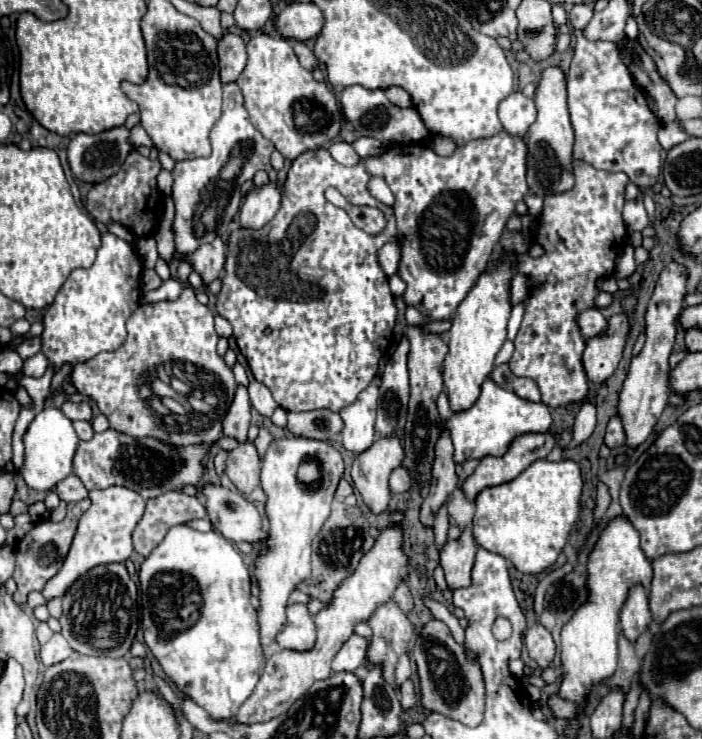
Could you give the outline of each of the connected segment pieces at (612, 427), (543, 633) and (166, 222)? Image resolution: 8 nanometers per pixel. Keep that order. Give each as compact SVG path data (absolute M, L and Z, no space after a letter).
M613 415L613 417L609 419L607 433L605 433L605 445L611 447L611 449L625 445L625 431L623 431L621 417L619 417L619 415Z
M533 625L531 629L527 629L527 635L525 635L525 647L529 651L529 657L533 661L537 661L539 669L547 669L553 659L555 659L555 641L551 637L551 633L541 625Z
M165 197L163 201L164 214L161 217L159 231L155 233L157 239L157 249L159 255L169 261L173 257L175 251L175 233L173 233L173 217L175 214L175 206L171 197Z

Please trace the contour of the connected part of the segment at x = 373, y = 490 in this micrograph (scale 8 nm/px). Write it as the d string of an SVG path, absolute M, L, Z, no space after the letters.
M397 435L389 439L377 437L367 451L357 455L351 467L351 479L371 513L379 515L387 511L391 499L389 477L395 467L401 467L401 461L403 449Z

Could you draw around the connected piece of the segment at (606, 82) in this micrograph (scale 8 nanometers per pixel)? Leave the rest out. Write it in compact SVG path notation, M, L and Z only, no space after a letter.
M575 31L577 43L571 59L571 67L567 73L567 95L569 95L569 113L571 125L575 131L573 159L587 161L595 169L605 171L623 171L629 175L633 183L641 189L651 189L661 173L661 145L657 141L657 131L661 123L651 113L647 99L643 97L643 89L631 81L629 69L619 59L619 47L609 41L587 41L581 31Z

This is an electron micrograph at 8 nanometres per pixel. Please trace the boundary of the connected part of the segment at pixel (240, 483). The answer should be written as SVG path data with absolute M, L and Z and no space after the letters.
M245 441L229 451L225 473L241 493L249 495L259 485L259 471L261 459L253 443Z

